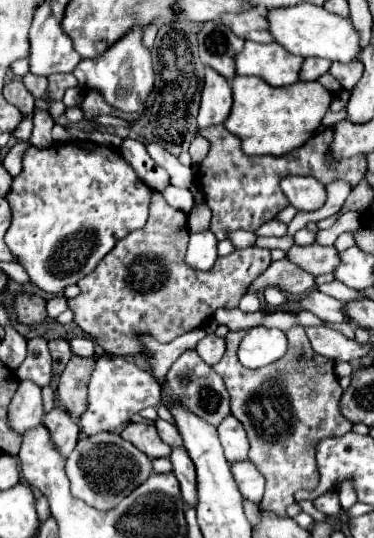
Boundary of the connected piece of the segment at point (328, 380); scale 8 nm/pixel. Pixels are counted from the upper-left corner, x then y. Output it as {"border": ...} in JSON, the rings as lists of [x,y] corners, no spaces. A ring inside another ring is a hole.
{"border":[[[303,327],[285,331],[289,339],[289,351],[283,359],[261,367],[247,369],[237,361],[237,343],[241,343],[245,331],[229,331],[225,335],[227,351],[223,359],[213,367],[231,395],[231,413],[241,421],[249,439],[249,459],[267,479],[265,495],[259,507],[285,517],[285,509],[295,503],[293,493],[297,489],[313,489],[319,473],[315,463],[315,445],[325,437],[339,437],[351,431],[353,423],[347,421],[339,409],[343,389],[337,383],[333,371],[335,361],[317,355]]]}

